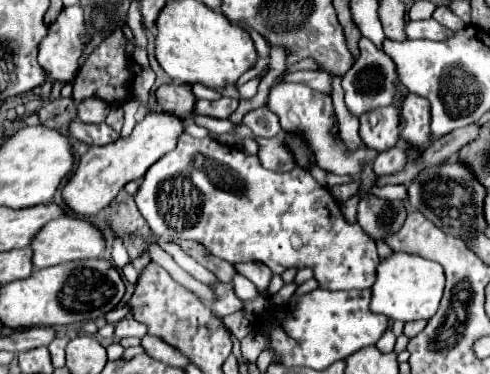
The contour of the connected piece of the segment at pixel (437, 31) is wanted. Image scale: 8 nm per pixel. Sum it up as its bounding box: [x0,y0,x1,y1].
[407,18,453,40]

